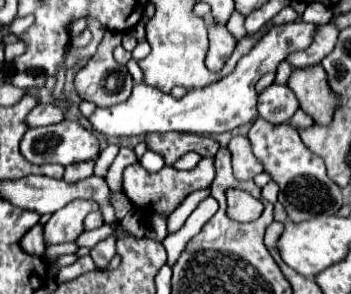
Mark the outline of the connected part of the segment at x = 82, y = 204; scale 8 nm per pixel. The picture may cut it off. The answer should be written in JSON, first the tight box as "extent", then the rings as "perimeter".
{"extent":[43,199,99,243],"perimeter":[[[75,199],[63,209],[55,211],[43,227],[45,243],[67,243],[75,241],[83,233],[83,219],[87,213],[97,211],[99,203],[93,199]]]}

